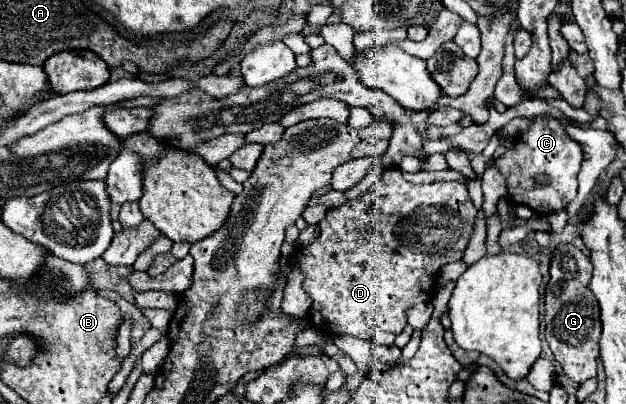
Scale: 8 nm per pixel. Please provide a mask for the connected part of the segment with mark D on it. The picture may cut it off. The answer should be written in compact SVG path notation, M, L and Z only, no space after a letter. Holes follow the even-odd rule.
M397 168L385 170L369 192L339 208L329 208L325 218L319 222L317 240L295 252L301 272L305 274L303 288L313 298L313 306L309 310L311 324L327 334L349 334L363 340L371 340L377 332L401 334L407 326L405 310L433 298L439 268L463 258L473 232L475 214L477 208L469 198L467 186L461 182L437 180L433 184L411 184L403 180ZM363 230L379 232L381 240L359 240L363 238Z

